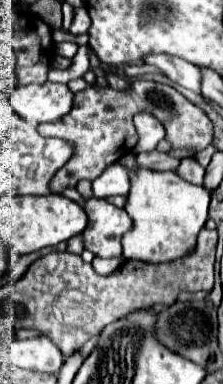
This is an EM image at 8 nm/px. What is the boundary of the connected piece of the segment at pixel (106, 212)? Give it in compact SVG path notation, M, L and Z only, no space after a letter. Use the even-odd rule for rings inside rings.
M91 198L85 204L89 226L85 230L85 248L95 256L111 258L121 254L121 236L131 228L131 218L123 208L107 200Z

